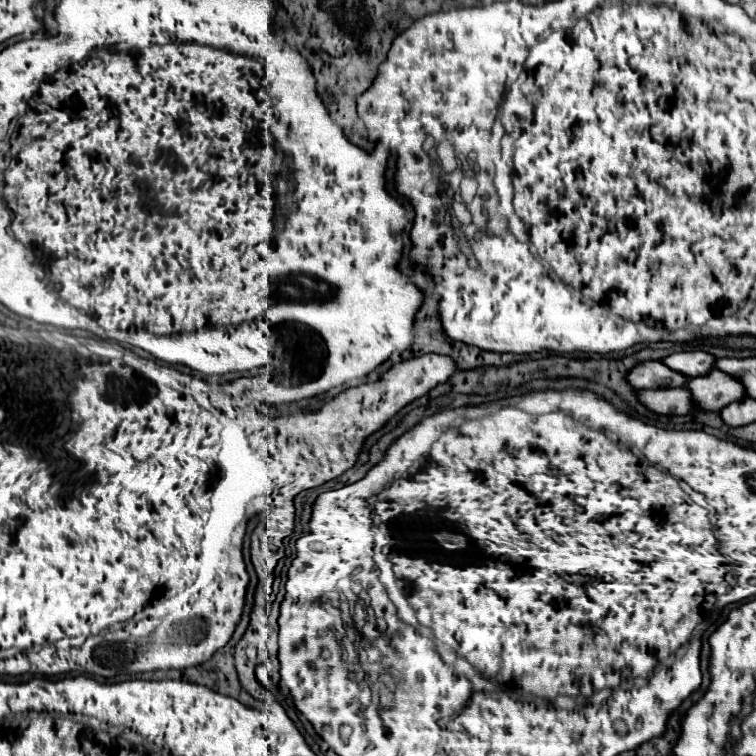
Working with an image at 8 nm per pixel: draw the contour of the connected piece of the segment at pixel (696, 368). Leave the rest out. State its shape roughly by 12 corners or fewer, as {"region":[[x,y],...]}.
{"region":[[682,351],[664,363],[686,377],[706,375],[716,357],[706,351]]}

